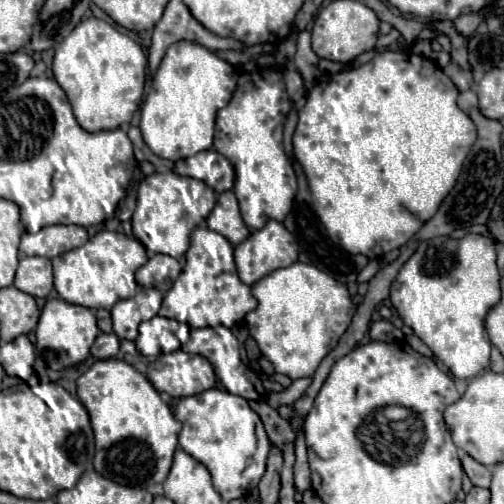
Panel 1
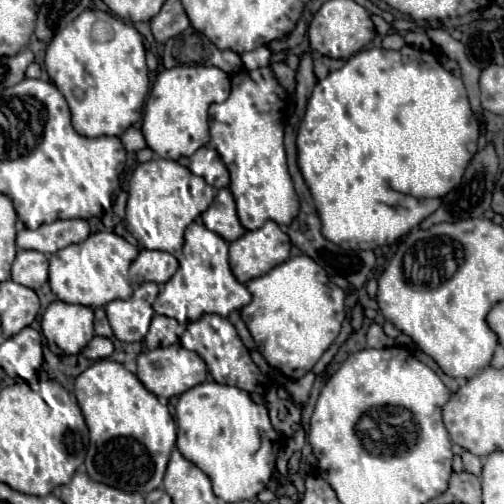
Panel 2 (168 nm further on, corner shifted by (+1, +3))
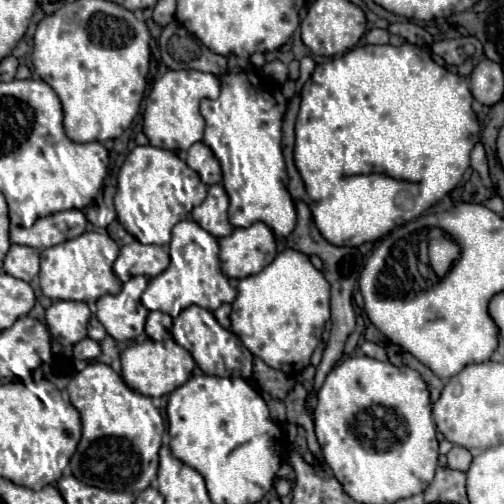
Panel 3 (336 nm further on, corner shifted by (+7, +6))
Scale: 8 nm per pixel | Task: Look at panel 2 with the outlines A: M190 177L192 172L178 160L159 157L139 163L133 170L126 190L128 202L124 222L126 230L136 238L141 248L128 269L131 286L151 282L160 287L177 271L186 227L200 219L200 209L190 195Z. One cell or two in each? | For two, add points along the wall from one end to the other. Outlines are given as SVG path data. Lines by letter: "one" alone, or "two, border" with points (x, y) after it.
A: two, border (141, 248), (166, 250), (177, 255)

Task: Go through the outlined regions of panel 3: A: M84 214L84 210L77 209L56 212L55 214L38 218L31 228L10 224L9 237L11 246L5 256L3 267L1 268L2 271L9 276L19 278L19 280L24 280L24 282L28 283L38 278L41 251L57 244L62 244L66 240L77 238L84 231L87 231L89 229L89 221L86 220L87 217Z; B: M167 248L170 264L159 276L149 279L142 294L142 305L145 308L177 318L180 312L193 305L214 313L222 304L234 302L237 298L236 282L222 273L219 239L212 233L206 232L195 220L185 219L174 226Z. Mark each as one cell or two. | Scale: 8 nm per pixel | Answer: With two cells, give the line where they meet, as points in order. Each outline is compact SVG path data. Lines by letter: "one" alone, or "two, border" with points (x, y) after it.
A: two, border (11, 243), (30, 245), (40, 251)
B: one

